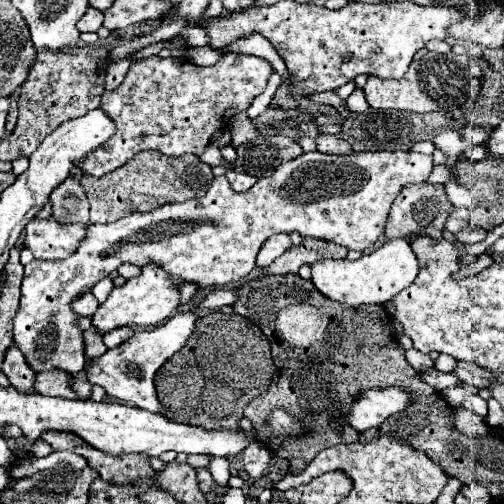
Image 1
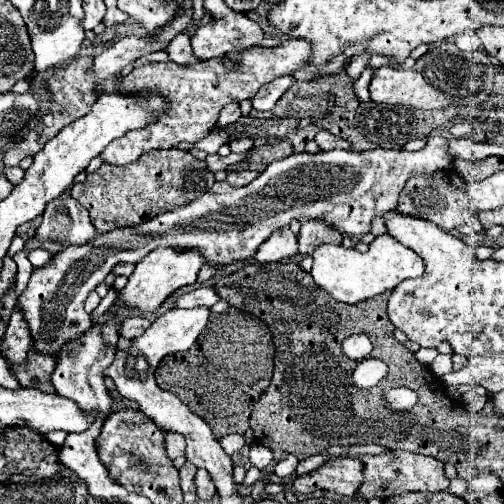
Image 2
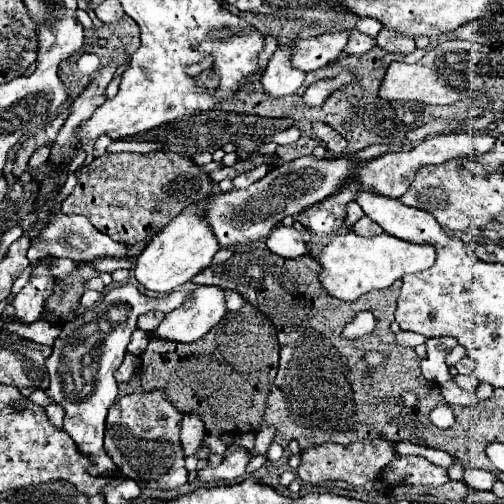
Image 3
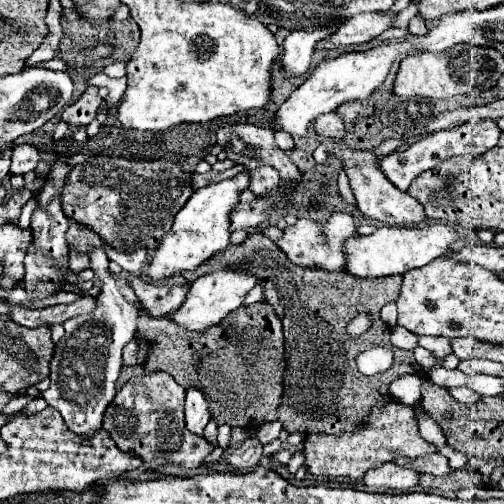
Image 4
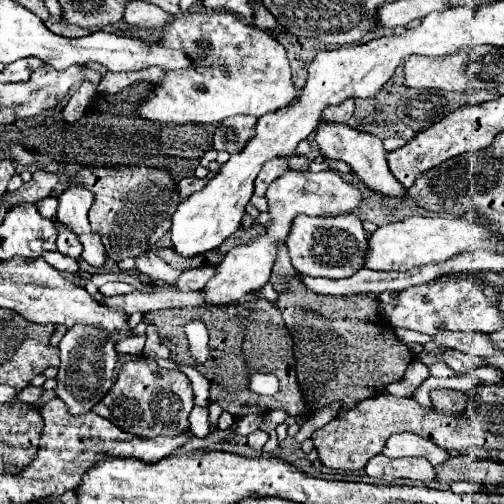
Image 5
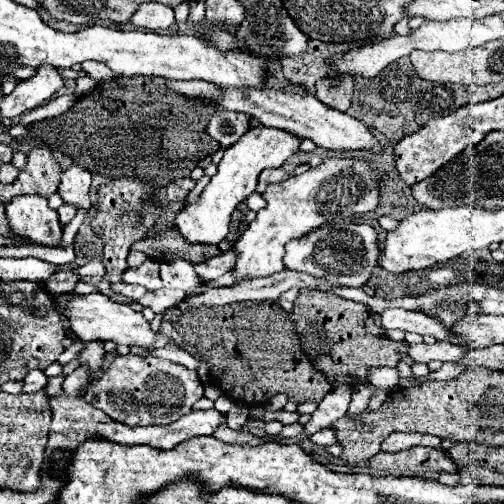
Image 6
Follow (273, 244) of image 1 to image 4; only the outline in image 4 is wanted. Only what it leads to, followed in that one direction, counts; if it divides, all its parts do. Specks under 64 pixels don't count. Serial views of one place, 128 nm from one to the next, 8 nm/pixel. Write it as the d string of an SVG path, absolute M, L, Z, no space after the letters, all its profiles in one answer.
M332 212L324 222L300 218L294 226L286 226L278 246L290 258L292 264L298 264L304 268L322 268L328 272L342 272L346 266L346 252L342 246L348 238L358 236L356 228L358 228L356 220L348 212Z

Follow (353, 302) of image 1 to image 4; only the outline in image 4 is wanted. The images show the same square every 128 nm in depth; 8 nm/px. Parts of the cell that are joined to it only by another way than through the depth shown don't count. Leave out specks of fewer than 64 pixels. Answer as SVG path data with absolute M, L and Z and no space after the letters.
M426 224L426 226L382 226L370 236L358 236L356 240L348 240L344 244L344 252L348 256L346 270L360 278L380 278L404 274L408 270L430 264L432 260L448 254L452 244L460 240L460 232L452 224Z

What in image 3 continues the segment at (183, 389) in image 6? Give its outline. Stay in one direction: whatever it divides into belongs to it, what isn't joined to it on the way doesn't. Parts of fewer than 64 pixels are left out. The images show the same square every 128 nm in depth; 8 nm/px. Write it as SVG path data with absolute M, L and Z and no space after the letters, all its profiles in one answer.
M164 390L126 394L108 410L104 448L106 448L108 456L114 460L114 464L122 470L122 474L136 480L138 486L142 486L142 488L160 488L160 490L178 488L188 480L188 470L184 466L186 456L184 456L182 442L180 442L182 416L184 414L168 400Z

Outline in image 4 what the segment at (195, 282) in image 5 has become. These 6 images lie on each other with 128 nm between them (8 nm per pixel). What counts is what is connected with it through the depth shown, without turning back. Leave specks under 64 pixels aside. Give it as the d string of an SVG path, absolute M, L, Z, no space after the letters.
M126 274L126 282L136 292L138 300L144 304L150 314L172 314L180 308L180 304L186 300L190 284L174 284L174 286L162 286L156 282L150 282L138 274Z

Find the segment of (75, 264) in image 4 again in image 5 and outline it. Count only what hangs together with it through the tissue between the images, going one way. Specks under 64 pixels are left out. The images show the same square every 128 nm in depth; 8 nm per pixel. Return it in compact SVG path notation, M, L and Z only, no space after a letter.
M54 218L54 226L58 230L58 250L62 254L78 258L82 254L82 244L80 244L78 236L66 224L62 224L58 218Z

